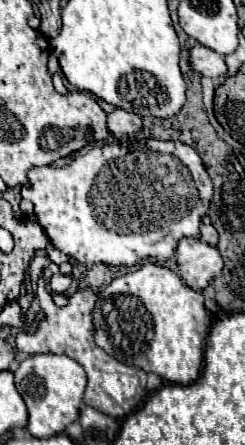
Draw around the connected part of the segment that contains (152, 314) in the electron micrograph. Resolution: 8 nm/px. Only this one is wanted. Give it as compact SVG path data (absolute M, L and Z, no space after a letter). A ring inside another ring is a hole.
M145 263L137 271L113 279L97 299L93 323L95 343L115 359L157 373L169 383L189 385L200 377L201 345L209 333L203 295L185 285L171 269Z

